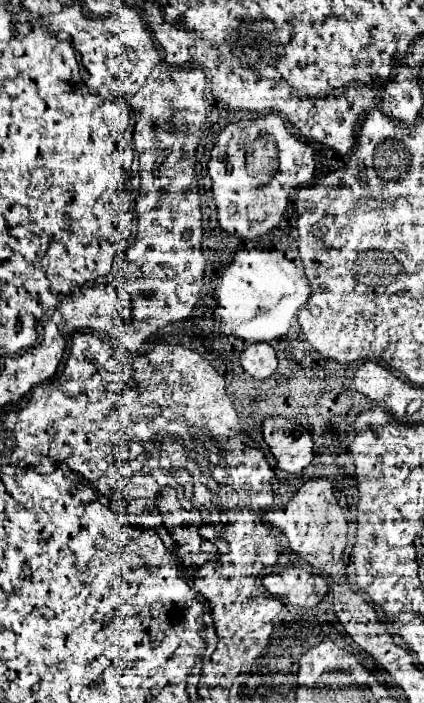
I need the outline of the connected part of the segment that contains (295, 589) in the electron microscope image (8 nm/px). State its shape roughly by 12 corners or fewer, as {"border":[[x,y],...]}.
{"border":[[302,568],[264,577],[273,597],[313,608],[328,591],[324,577]]}

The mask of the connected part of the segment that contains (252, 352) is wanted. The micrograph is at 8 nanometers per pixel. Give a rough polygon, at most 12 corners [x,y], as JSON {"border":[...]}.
{"border":[[266,342],[242,352],[242,368],[258,380],[276,370],[274,348]]}

